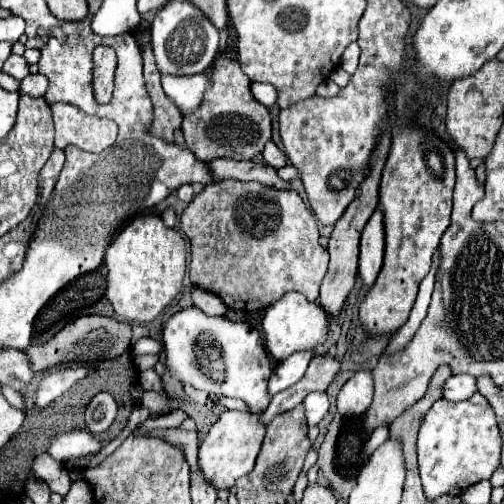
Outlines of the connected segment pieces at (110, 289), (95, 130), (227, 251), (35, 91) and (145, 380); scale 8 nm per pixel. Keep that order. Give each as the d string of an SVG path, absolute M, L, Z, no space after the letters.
M140 215L126 225L104 255L108 269L106 299L126 321L150 323L182 289L186 247L176 229L168 229L158 215Z
M52 103L50 109L56 123L56 149L64 151L68 145L76 145L84 151L100 153L114 145L118 135L114 121L86 115L70 103Z
M216 181L188 203L180 217L180 227L190 239L192 283L214 291L230 309L258 311L272 305L288 291L298 291L312 302L318 299L318 289L328 267L328 253L318 243L320 235L314 213L296 191L276 191L256 181Z
M40 73L28 75L20 85L20 93L28 93L32 97L44 97L46 89L48 89L48 79Z
M148 369L148 371L142 371L140 373L140 387L142 389L152 389L152 391L162 391L164 385L162 385L162 379L156 375L154 369Z

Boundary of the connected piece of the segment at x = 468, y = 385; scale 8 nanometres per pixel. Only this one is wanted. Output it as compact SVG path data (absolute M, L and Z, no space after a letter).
M452 375L444 387L444 399L464 401L476 393L476 377L472 375Z

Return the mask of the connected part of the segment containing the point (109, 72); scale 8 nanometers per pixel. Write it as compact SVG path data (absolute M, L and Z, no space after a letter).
M96 47L94 51L94 79L110 79L114 75L114 63L116 55L110 47Z

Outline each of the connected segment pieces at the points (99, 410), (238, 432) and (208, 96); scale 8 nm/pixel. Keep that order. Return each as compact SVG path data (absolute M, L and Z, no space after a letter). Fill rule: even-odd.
M98 393L86 407L86 427L92 433L106 431L118 411L119 404L110 393Z
M224 411L220 421L208 431L198 449L198 469L208 483L214 485L216 491L234 487L234 481L242 475L248 475L254 469L264 431L266 427L258 423L260 415L252 415L248 411Z
M226 53L216 57L210 71L210 87L204 91L202 103L196 111L182 115L180 129L186 139L186 147L192 149L198 159L206 163L226 155L234 159L254 159L264 151L264 145L272 139L272 117L268 107L254 99L250 83L252 81L242 73L238 59L232 59ZM212 129L222 137L214 139Z

